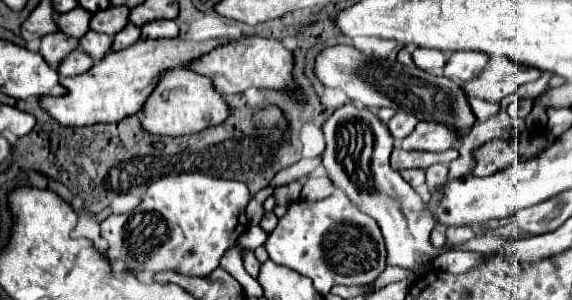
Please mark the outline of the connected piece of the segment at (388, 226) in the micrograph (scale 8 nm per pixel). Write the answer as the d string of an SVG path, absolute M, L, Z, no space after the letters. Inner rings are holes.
M346 104L324 122L322 130L326 136L322 166L326 168L328 178L336 184L336 188L340 188L362 212L378 220L384 232L390 266L422 274L422 270L444 252L464 250L494 254L496 250L502 250L502 246L508 242L508 238L486 234L482 238L472 238L460 246L432 246L430 232L436 226L436 220L420 194L396 170L392 170L390 154L394 148L394 140L392 136L388 136L386 124L382 124L376 114L360 110L354 104Z

